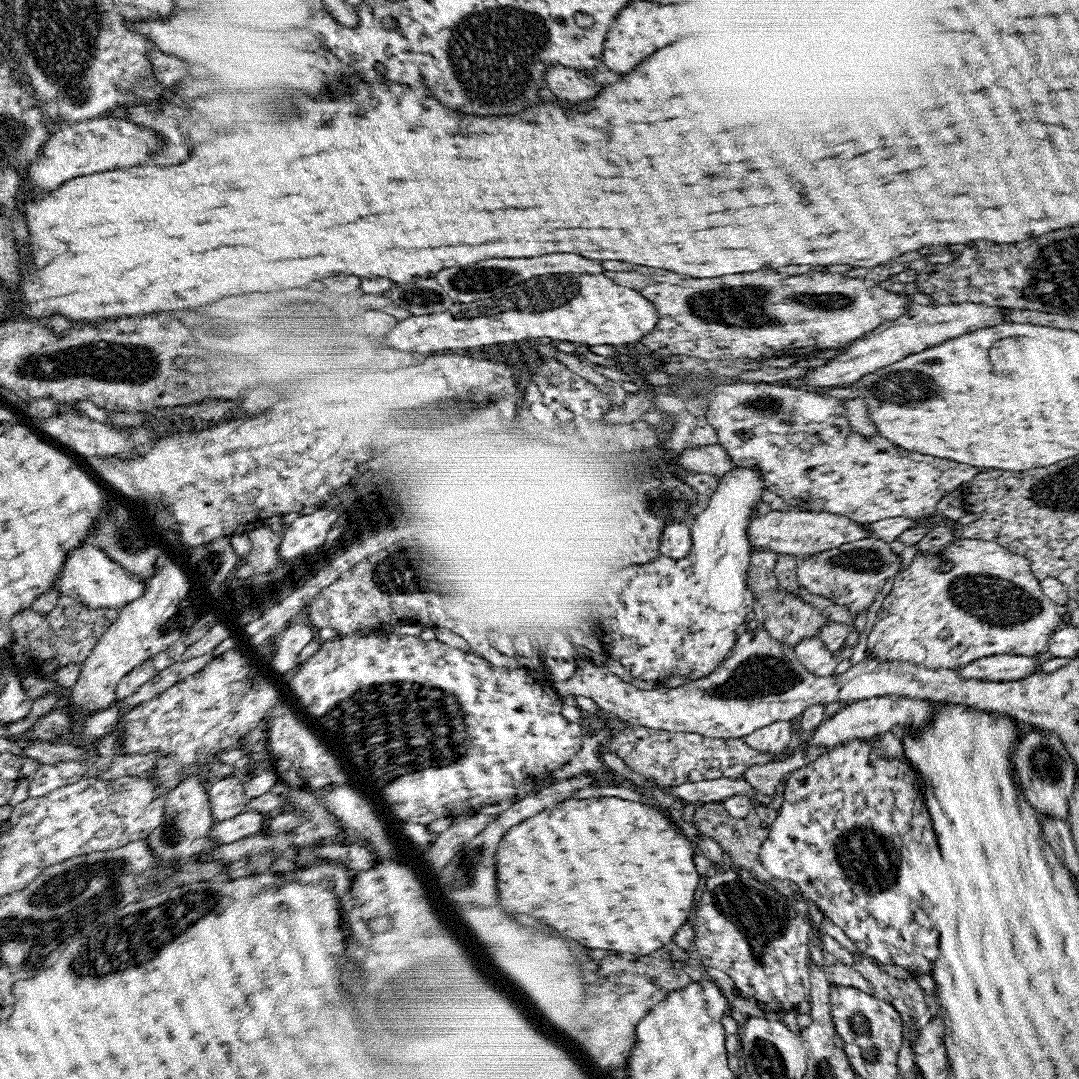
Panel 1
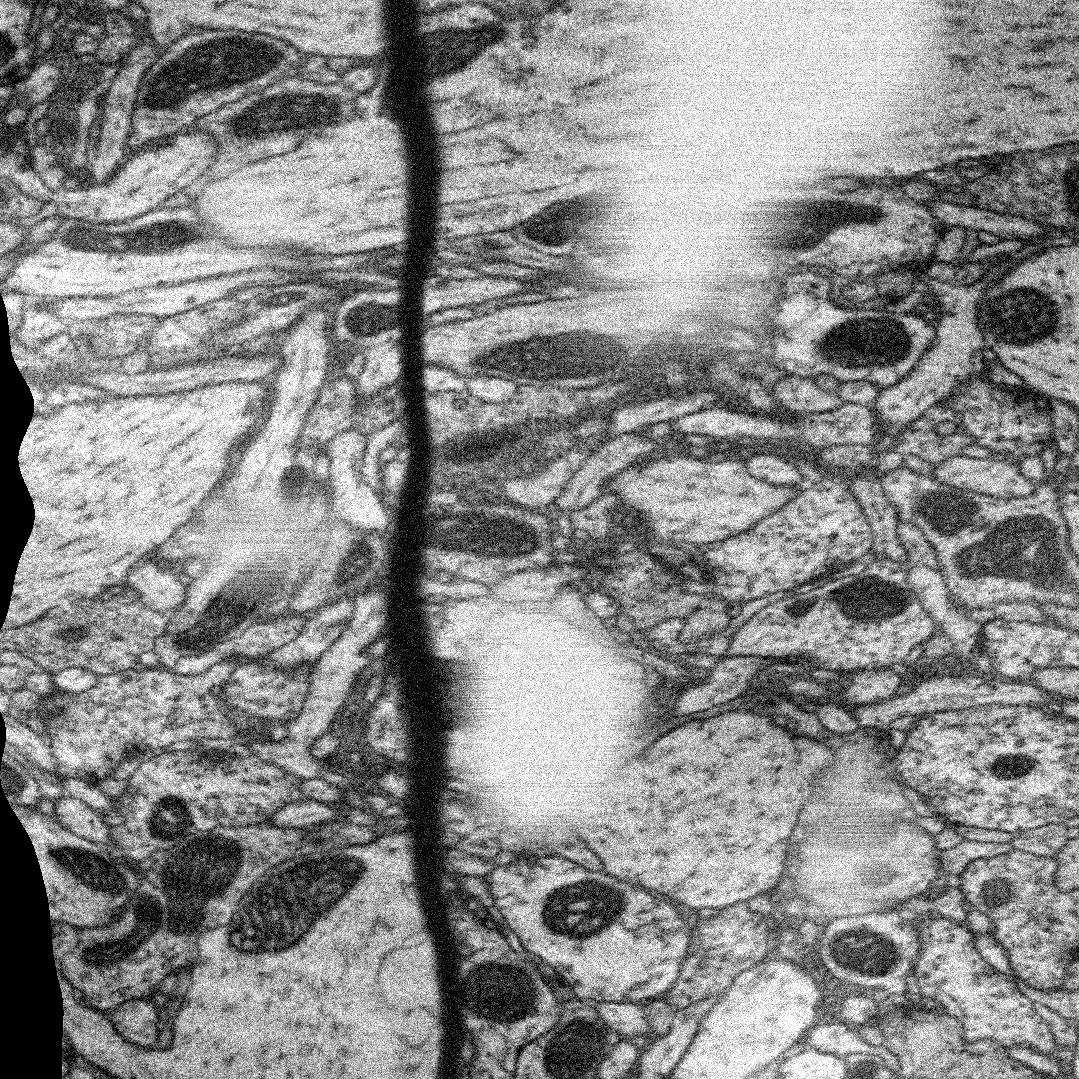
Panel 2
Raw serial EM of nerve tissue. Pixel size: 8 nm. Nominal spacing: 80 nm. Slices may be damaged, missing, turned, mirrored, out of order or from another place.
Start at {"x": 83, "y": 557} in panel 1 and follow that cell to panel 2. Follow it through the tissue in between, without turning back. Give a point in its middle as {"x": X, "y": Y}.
{"x": 163, "y": 593}

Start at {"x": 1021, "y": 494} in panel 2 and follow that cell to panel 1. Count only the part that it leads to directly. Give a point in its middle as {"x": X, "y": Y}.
{"x": 801, "y": 533}

